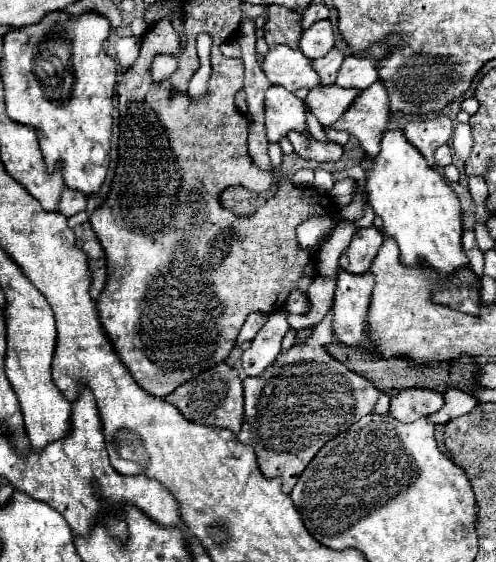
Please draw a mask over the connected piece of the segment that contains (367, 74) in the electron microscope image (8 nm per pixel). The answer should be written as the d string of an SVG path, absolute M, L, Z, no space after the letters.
M386 37L386 41L380 41L370 49L370 57L352 57L348 55L338 71L336 85L340 87L356 87L356 89L366 89L374 81L378 81L378 57L386 53L386 49L398 49L402 45L402 37Z

